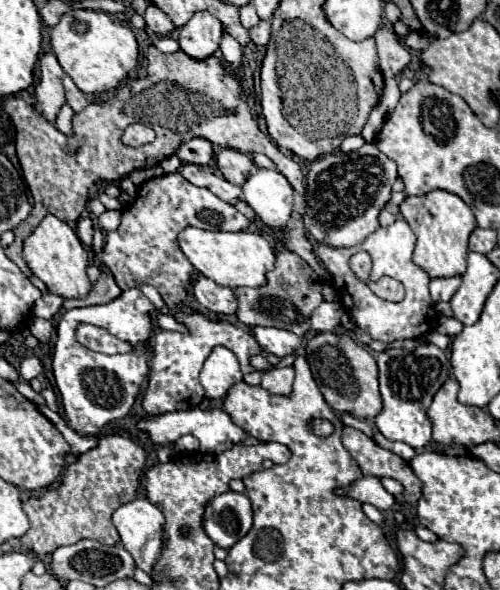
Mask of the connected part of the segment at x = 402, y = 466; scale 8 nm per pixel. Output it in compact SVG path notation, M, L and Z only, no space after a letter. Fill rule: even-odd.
M345 427L343 429L343 445L357 461L361 473L373 473L375 477L391 477L403 485L403 495L399 495L401 503L417 503L421 497L421 481L413 473L411 465L399 455L379 447L365 433Z

